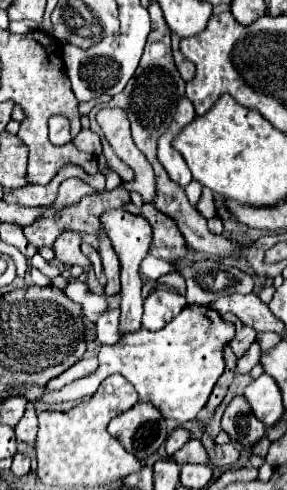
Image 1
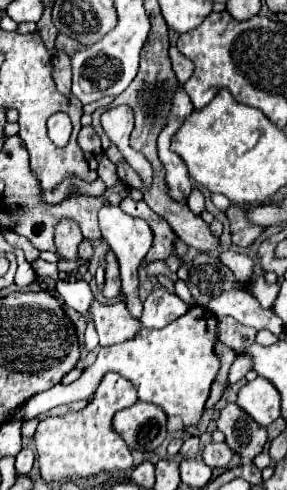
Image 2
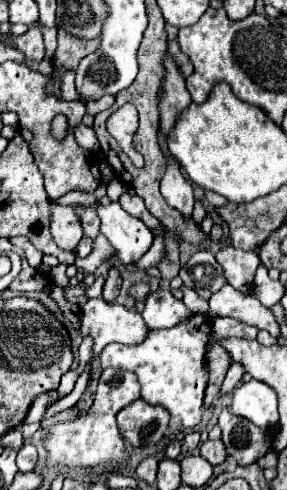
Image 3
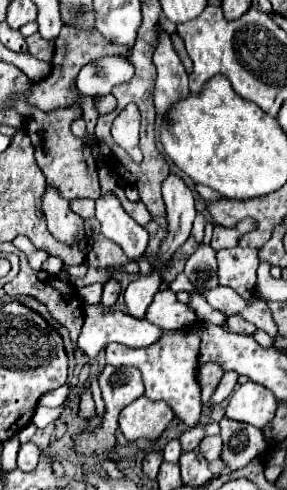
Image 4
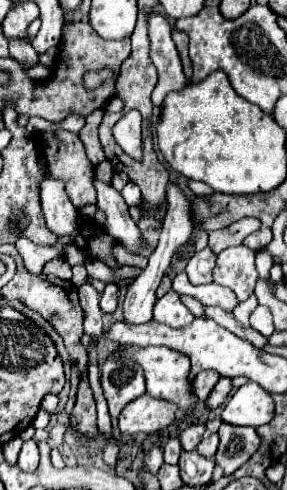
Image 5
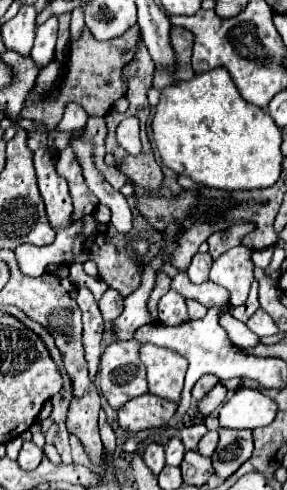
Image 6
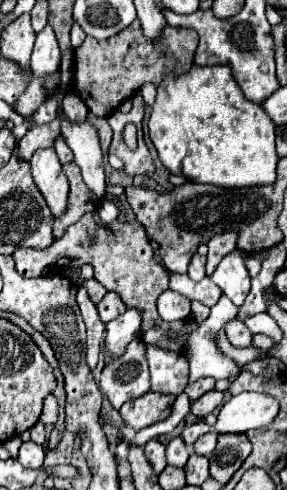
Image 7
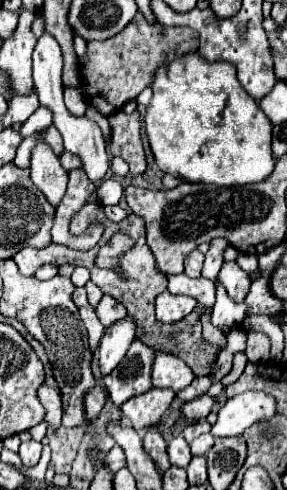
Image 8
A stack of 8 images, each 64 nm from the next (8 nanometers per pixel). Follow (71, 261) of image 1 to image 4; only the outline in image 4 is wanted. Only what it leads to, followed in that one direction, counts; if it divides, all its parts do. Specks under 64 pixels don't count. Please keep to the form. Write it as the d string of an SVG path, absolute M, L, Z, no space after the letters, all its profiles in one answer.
M50 186L46 188L44 200L42 200L42 210L48 220L48 230L50 234L62 242L62 244L76 244L84 236L84 224L78 214L74 214L68 206L68 200L60 198L56 190Z

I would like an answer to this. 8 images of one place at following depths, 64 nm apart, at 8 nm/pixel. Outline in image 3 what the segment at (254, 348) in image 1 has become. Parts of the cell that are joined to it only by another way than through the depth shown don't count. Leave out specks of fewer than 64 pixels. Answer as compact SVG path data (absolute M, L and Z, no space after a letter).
M240 362L232 364L232 366L230 366L230 370L228 370L228 374L226 374L226 378L224 378L222 392L232 392L232 390L240 384L242 376L244 376L244 366L242 366Z

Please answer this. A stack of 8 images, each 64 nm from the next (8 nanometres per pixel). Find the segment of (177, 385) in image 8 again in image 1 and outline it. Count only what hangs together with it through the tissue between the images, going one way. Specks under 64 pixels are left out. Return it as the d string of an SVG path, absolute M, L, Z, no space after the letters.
M186 306L170 324L162 330L150 332L140 328L134 334L124 336L118 344L102 346L98 352L100 366L94 374L76 380L62 390L48 392L42 396L44 402L64 402L64 400L80 400L96 392L98 384L118 372L128 382L134 384L136 392L140 394L140 402L154 404L164 418L174 418L178 422L194 420L200 408L206 404L216 380L222 376L226 362L224 362L224 348L230 344L234 336L234 324L224 320L216 310L202 308L202 306Z

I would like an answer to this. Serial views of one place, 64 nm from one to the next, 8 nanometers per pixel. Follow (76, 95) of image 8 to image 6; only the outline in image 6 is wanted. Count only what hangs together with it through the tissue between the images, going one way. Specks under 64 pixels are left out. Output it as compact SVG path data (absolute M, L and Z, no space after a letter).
M68 104L68 108L64 112L64 118L60 120L60 124L54 130L74 134L74 132L80 132L86 126L86 120L88 120L88 114L84 110L80 110L78 104Z

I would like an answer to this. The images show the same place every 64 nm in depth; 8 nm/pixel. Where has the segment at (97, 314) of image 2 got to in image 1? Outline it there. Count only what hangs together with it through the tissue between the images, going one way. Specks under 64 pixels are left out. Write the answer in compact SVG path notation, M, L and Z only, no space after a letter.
M110 308L108 312L104 312L98 322L96 322L96 332L98 332L98 340L102 344L116 344L120 340L120 330L118 330L118 308Z

